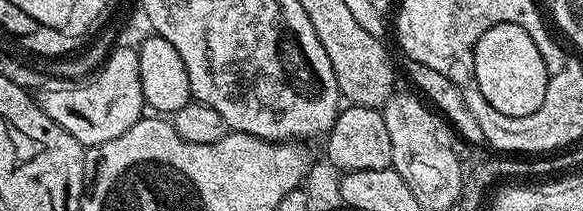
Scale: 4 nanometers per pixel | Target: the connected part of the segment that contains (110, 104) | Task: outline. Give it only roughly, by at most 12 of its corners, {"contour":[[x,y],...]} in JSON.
{"contour":[[111,50],[71,90],[41,91],[42,111],[83,148],[143,117],[138,51]]}

